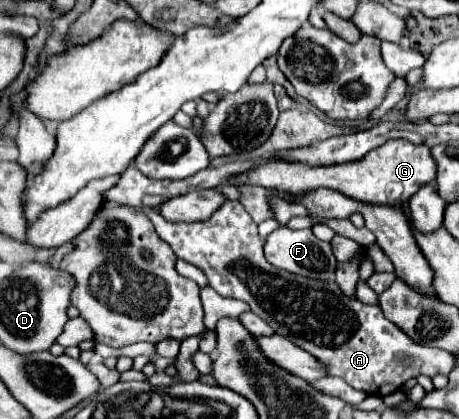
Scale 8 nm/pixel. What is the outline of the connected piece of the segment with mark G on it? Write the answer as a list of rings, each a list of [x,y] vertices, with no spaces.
[[[389,140],[389,142],[385,142],[383,146],[371,150],[371,152],[369,152],[363,160],[359,160],[359,162],[349,162],[349,164],[343,164],[343,166],[329,166],[329,168],[315,168],[315,170],[311,170],[311,166],[295,166],[295,162],[267,162],[267,166],[259,166],[259,170],[251,170],[251,174],[241,174],[239,178],[231,178],[231,184],[249,180],[249,182],[255,182],[257,186],[275,186],[277,190],[291,190],[291,194],[303,194],[303,190],[331,188],[331,190],[337,190],[337,192],[341,192],[341,194],[345,194],[345,196],[349,196],[349,198],[353,198],[353,200],[359,200],[359,202],[367,202],[367,204],[383,204],[383,206],[395,206],[395,204],[401,204],[401,202],[409,200],[415,192],[419,192],[421,186],[429,184],[429,182],[435,178],[435,174],[437,174],[437,166],[435,166],[435,160],[431,158],[431,152],[429,152],[427,146],[423,146],[423,144],[421,144],[421,146],[415,146],[415,144],[411,144],[409,140]]]

